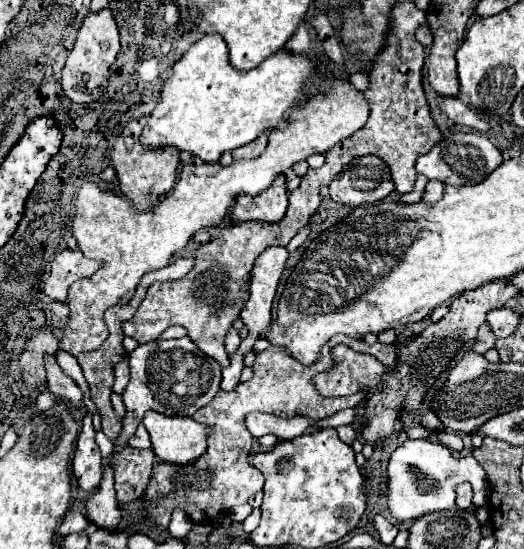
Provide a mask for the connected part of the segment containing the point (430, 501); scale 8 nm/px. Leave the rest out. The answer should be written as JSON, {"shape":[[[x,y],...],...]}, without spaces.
{"shape":[[[408,439],[392,453],[388,463],[388,511],[400,523],[414,523],[426,513],[450,509],[456,505],[456,487],[466,481],[478,485],[478,473],[482,473],[482,479],[486,479],[484,469],[472,455],[454,457],[454,453],[442,443],[428,439]]]}

